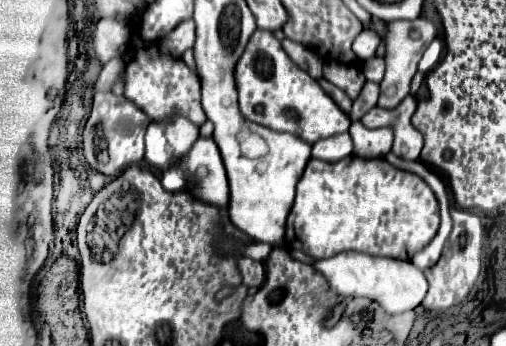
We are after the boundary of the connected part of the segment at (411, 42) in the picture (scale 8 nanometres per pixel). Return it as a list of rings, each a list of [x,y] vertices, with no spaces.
[[[417,18],[413,22],[385,22],[385,78],[381,80],[381,94],[379,94],[379,106],[391,108],[397,106],[401,98],[409,94],[411,78],[417,72],[417,64],[427,48],[427,44],[437,36],[437,28],[427,18]]]

